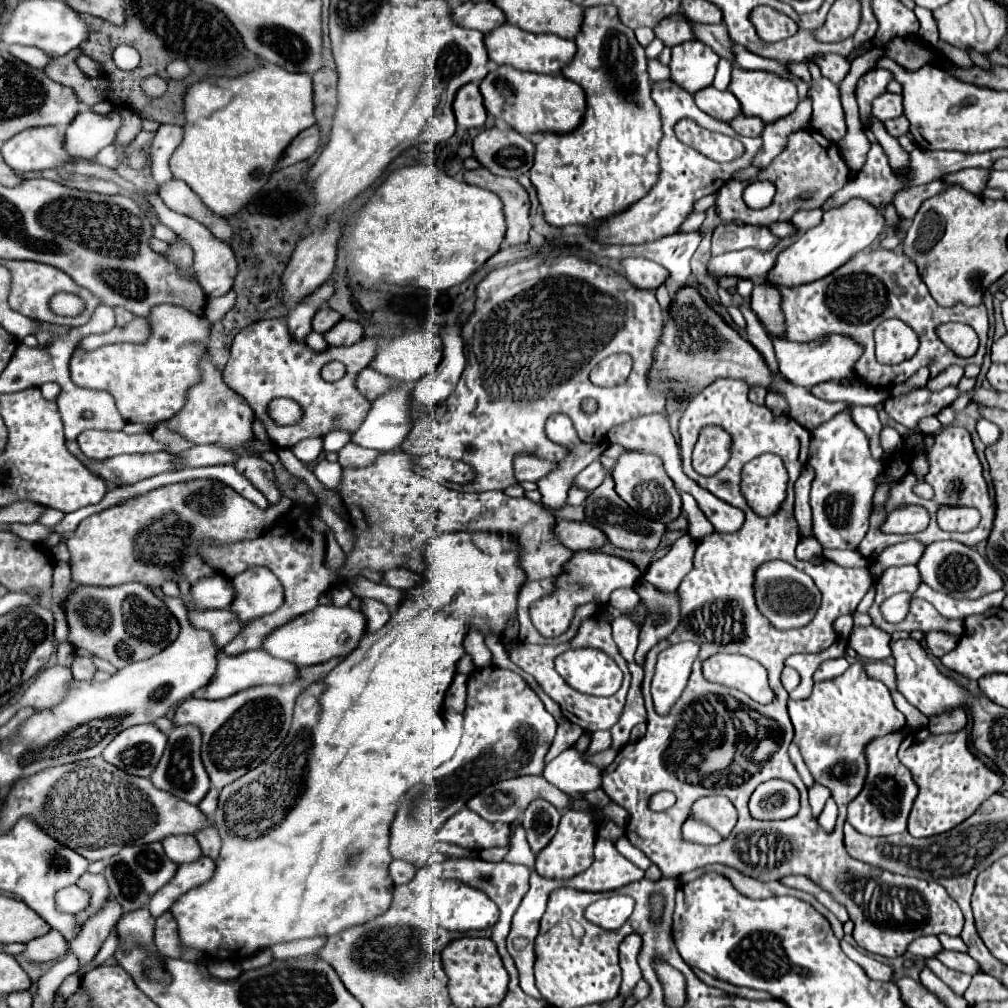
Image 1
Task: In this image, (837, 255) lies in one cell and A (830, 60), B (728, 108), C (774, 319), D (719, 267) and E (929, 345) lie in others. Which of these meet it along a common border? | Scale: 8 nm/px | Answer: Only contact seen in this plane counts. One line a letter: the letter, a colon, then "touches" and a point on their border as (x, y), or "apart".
A: apart
B: apart
C: touches (771, 282)
D: touches (777, 256)
E: touches (829, 274)

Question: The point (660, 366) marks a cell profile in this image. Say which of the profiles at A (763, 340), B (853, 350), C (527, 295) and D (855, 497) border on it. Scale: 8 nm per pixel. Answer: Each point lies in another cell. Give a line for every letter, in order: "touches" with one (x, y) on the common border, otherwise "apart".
A: touches (761, 355)
B: touches (793, 383)
C: touches (652, 360)
D: touches (828, 419)

